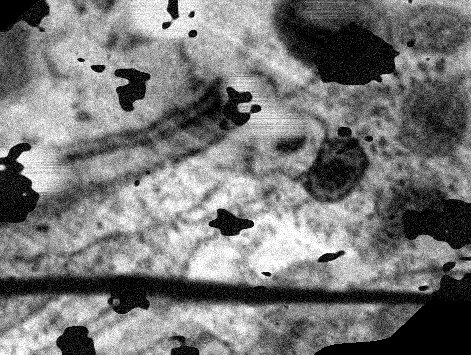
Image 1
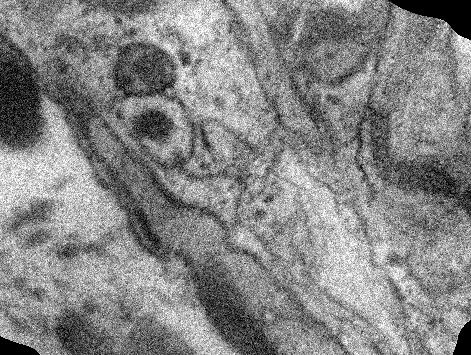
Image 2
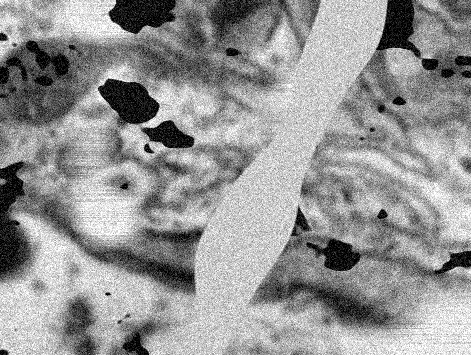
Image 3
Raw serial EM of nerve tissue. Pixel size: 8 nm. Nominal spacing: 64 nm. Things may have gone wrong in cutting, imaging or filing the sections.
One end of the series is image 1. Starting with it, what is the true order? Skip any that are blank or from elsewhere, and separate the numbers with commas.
1, 3, 2

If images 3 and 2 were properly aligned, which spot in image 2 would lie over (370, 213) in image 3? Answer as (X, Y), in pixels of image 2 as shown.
(273, 218)

